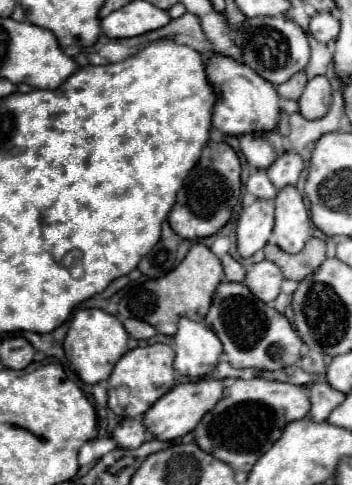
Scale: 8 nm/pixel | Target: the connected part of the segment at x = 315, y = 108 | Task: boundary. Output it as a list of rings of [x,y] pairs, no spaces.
[[[314,77],[308,81],[302,97],[298,99],[298,113],[304,119],[320,119],[328,113],[332,103],[332,87],[326,77]]]

